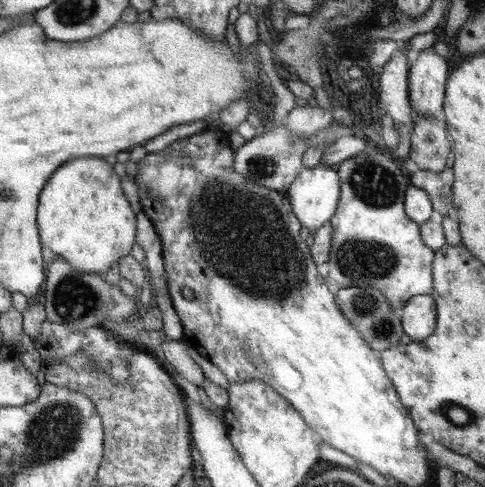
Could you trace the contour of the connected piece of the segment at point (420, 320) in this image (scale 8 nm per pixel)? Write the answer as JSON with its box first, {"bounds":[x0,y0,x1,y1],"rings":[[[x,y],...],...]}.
{"bounds":[399,295,437,341],"rings":[[[431,295],[414,296],[399,314],[412,341],[424,340],[437,331],[437,305]]]}

